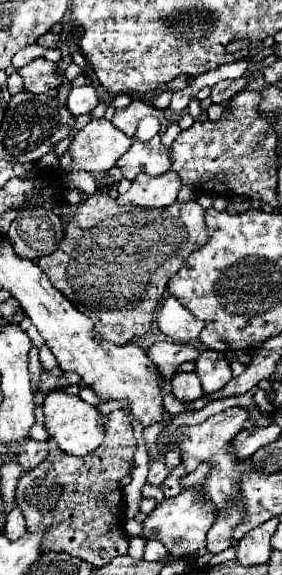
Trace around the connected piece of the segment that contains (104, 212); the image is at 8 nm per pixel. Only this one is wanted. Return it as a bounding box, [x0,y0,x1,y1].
[38,192,208,344]

